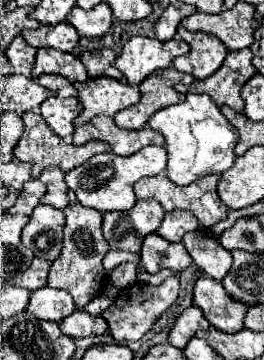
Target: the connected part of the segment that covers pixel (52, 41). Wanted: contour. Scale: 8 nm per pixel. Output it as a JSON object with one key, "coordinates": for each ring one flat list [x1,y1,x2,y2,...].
{"coordinates":[[60,22,56,26,42,24,36,30,24,30,22,36,34,48,56,48,62,52,72,52,78,44,78,32,68,22]]}

